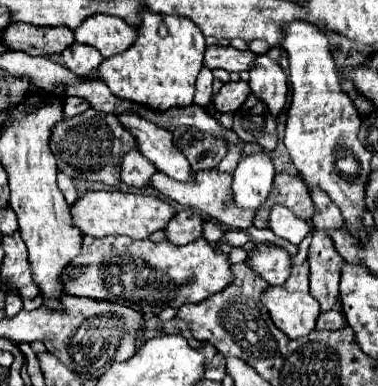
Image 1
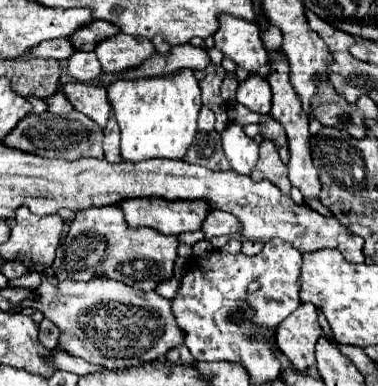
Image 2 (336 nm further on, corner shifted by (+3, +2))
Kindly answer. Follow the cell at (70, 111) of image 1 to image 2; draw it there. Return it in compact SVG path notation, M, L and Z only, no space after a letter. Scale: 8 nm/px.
M56 93L56 95L48 97L46 99L46 105L50 105L50 113L56 113L56 115L64 115L64 113L70 113L72 111L70 101L62 93Z

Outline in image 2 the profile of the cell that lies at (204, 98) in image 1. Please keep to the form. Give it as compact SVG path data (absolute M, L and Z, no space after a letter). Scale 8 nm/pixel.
M202 107L200 111L200 119L198 119L198 129L204 133L214 131L214 113L208 107Z

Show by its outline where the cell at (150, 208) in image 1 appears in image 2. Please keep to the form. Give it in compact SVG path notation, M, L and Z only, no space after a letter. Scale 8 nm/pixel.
M140 197L122 201L122 211L130 227L152 227L164 235L198 231L210 205L206 201L168 201L160 197Z

